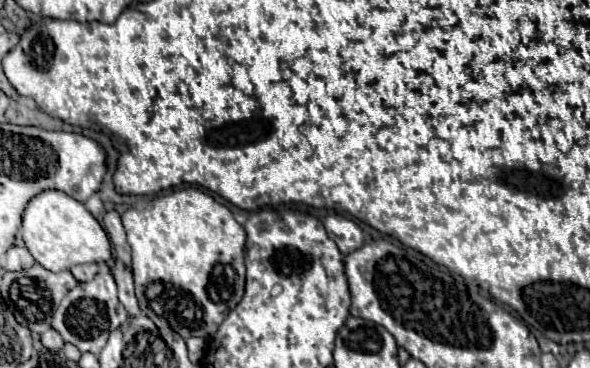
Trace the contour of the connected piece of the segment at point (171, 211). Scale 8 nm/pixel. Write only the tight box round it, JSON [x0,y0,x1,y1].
[122,186,246,340]

